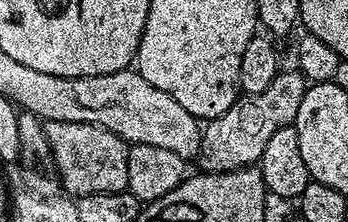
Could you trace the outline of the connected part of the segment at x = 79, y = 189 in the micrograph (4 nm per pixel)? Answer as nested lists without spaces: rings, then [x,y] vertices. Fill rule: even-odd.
[[[49,121],[44,130],[65,194],[78,198],[98,191],[122,193],[127,190],[129,146],[118,135],[90,123],[65,121]]]

